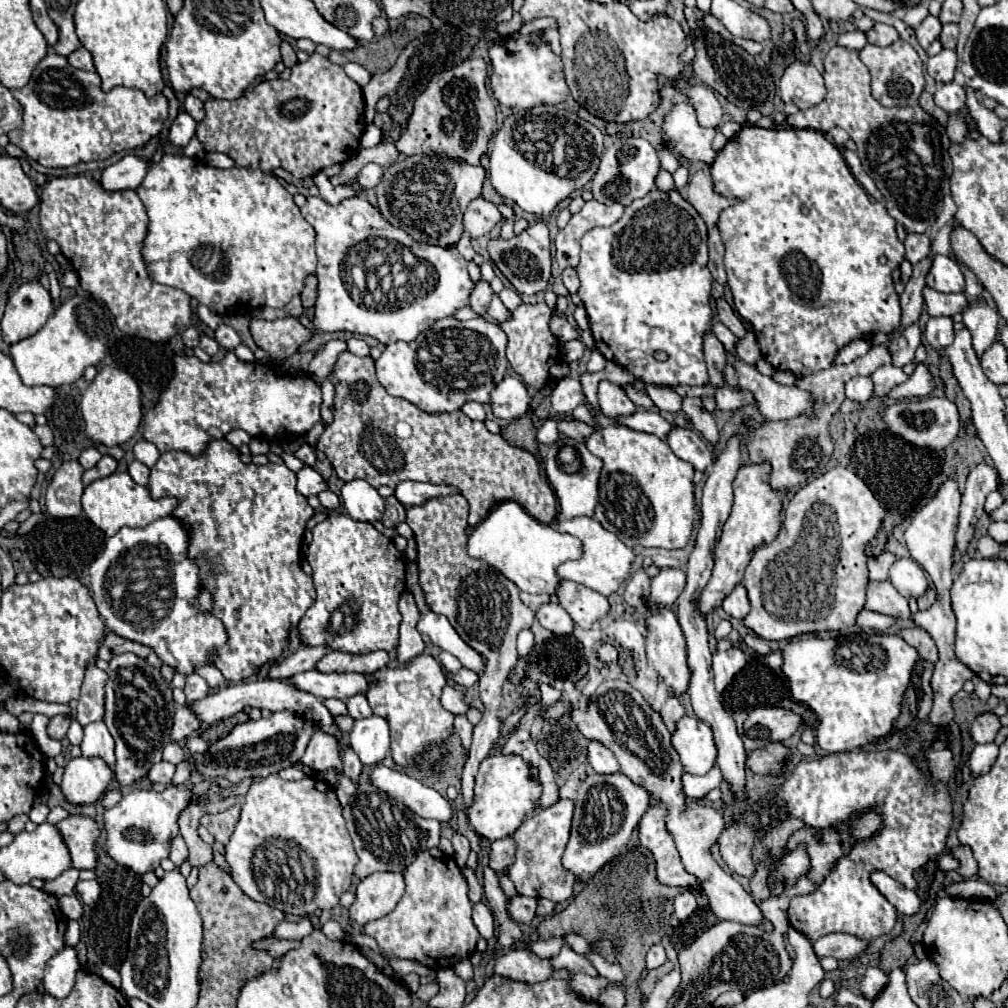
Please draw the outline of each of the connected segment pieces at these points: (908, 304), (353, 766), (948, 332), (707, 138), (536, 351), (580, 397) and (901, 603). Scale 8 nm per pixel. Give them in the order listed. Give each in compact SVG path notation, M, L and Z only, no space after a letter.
M925 259L917 265L913 265L913 275L911 279L905 283L905 291L901 295L901 309L903 309L903 317L901 317L901 329L905 329L907 325L915 323L923 311L923 287L925 287L925 275L931 267L931 261Z
M263 679L263 681L247 681L247 683L237 683L237 685L225 685L221 689L217 689L215 693L209 693L205 699L201 701L195 701L195 703L189 703L197 717L203 721L203 725L213 725L221 719L227 719L227 717L233 717L235 713L243 711L245 705L249 707L257 707L257 709L267 709L271 713L275 711L289 711L289 713L297 713L297 717L309 717L309 721L313 721L313 725L317 725L319 731L323 733L329 733L333 737L337 737L339 745L341 745L341 761L343 761L343 773L347 777L351 777L353 781L357 781L359 773L361 773L361 761L359 757L353 753L353 749L347 745L347 737L341 733L341 729L337 727L333 715L327 711L327 707L317 699L313 697L311 693L305 693L305 691L299 691L295 689L293 685L289 685L287 681L273 681L273 679Z
M931 317L925 325L925 337L933 349L943 351L943 347L947 347L953 341L953 319L951 317Z
M689 103L675 105L663 123L665 139L673 145L677 153L681 153L689 161L713 163L715 151L711 149L711 141L715 137L713 129L703 129L697 123L695 109Z
M523 303L511 311L511 317L507 321L497 323L507 335L507 361L511 369L523 379L529 389L535 391L539 391L549 381L549 367L561 361L559 341L549 329L553 315L555 309L551 309L547 303Z
M575 377L561 379L551 393L551 403L557 413L571 413L575 407L587 405L587 399L581 389L581 381Z
M869 581L867 583L867 601L865 609L891 615L891 617L909 617L907 599L889 583L889 581Z

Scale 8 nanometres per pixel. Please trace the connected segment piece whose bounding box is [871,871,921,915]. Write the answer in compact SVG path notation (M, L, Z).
M873 871L871 873L871 881L873 885L887 897L887 901L903 915L913 915L919 911L921 899L917 897L915 891L903 887L901 883L897 883L893 877L889 877L885 871Z

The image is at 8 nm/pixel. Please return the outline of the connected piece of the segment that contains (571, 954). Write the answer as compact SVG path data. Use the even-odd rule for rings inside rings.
M563 947L561 953L551 959L551 965L555 965L557 969L563 967L563 969L567 969L567 971L571 971L571 973L581 971L581 973L587 973L587 975L593 975L593 977L597 975L597 971L593 969L593 965L591 965L585 957L577 955L571 947Z

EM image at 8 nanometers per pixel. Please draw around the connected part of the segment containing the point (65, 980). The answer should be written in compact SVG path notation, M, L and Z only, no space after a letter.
M65 945L55 957L51 957L45 965L45 977L43 985L45 991L51 993L57 999L63 999L69 995L69 991L75 985L75 975L81 969L77 951L71 945Z

